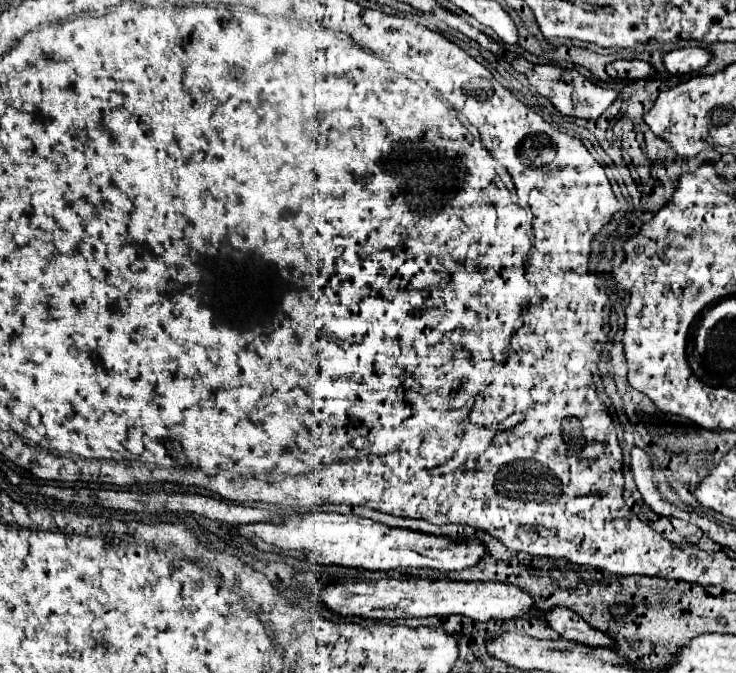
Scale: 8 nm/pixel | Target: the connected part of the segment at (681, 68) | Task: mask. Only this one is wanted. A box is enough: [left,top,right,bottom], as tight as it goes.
[664,46,712,74]

